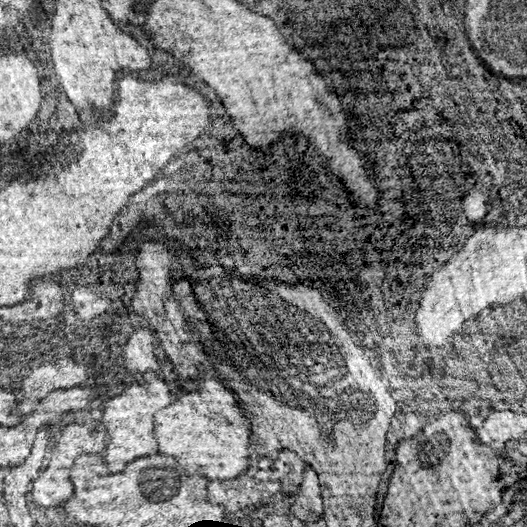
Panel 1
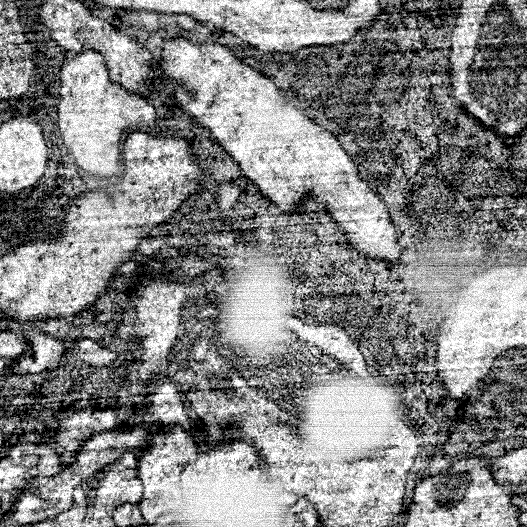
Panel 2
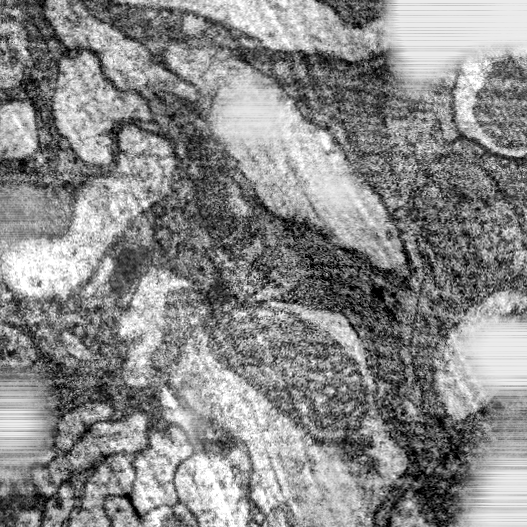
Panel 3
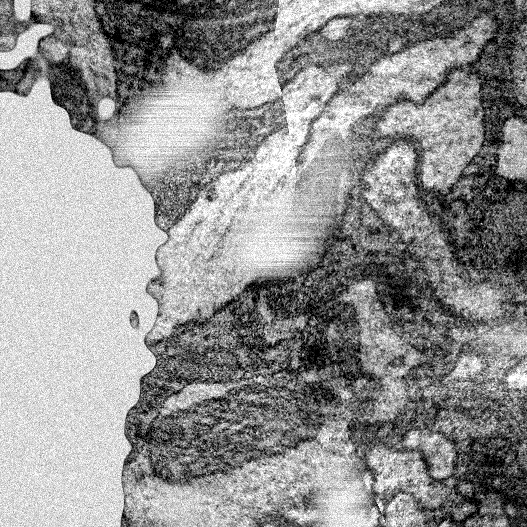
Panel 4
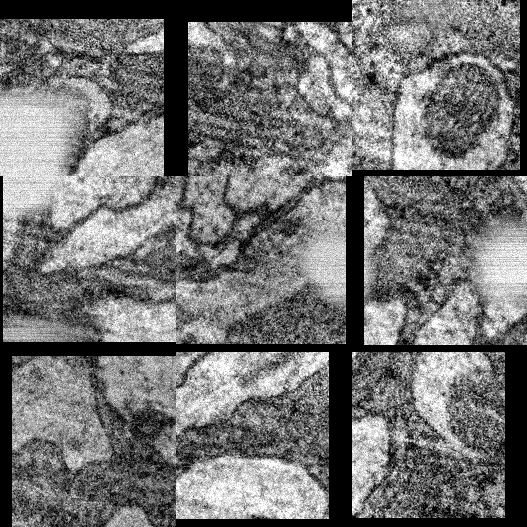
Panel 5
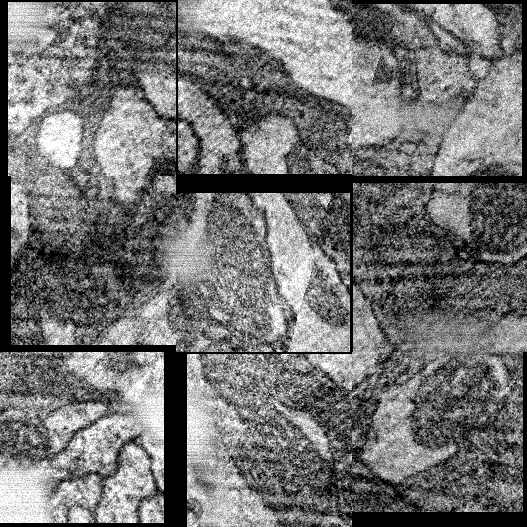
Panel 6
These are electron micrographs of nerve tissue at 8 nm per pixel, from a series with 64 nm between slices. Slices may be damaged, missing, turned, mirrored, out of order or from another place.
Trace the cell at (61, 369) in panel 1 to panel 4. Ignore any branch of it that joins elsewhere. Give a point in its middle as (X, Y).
(442, 459)

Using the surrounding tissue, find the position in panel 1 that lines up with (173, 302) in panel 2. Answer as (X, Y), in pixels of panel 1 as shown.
(157, 254)

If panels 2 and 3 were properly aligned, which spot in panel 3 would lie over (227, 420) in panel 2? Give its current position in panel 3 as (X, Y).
(218, 415)

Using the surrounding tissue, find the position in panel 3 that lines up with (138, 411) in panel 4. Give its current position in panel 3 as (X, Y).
(389, 377)

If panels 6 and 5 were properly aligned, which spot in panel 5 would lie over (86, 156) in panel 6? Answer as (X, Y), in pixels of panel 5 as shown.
(418, 318)

